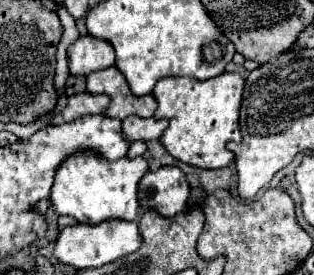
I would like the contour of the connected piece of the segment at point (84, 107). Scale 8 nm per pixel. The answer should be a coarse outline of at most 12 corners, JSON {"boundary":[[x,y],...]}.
{"boundary":[[69,96],[49,124],[73,122],[85,114],[103,114],[109,96]]}

